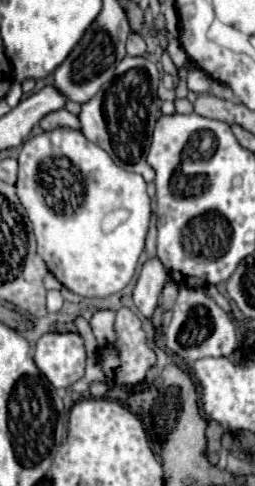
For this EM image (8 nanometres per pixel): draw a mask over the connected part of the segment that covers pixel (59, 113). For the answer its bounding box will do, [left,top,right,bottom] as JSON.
[39,109,79,131]

